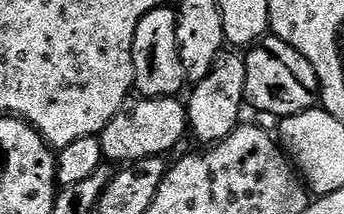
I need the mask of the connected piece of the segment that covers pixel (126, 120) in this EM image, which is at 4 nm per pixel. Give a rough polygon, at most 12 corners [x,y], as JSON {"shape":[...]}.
{"shape":[[130,97],[99,136],[110,164],[168,156],[187,135],[180,98]]}

